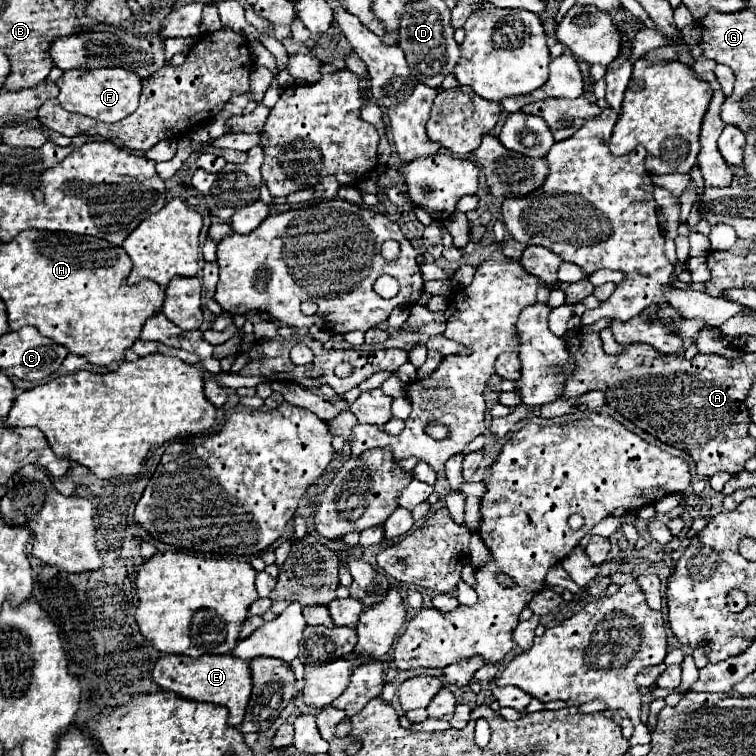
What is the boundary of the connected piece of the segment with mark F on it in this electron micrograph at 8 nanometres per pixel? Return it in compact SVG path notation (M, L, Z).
M98 68L98 70L68 70L56 82L60 88L58 100L64 110L90 116L100 122L118 122L132 114L140 98L140 76L124 68Z

